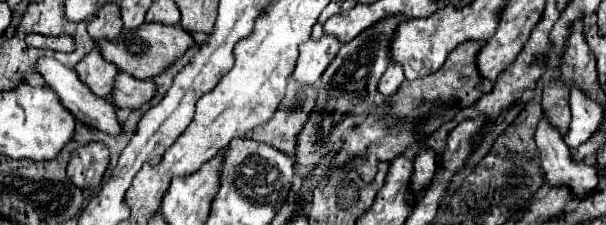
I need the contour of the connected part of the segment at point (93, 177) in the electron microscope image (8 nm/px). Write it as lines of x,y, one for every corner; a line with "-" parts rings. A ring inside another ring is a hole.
101,142
77,148
69,160
67,176
79,190
97,190
109,166
109,150

